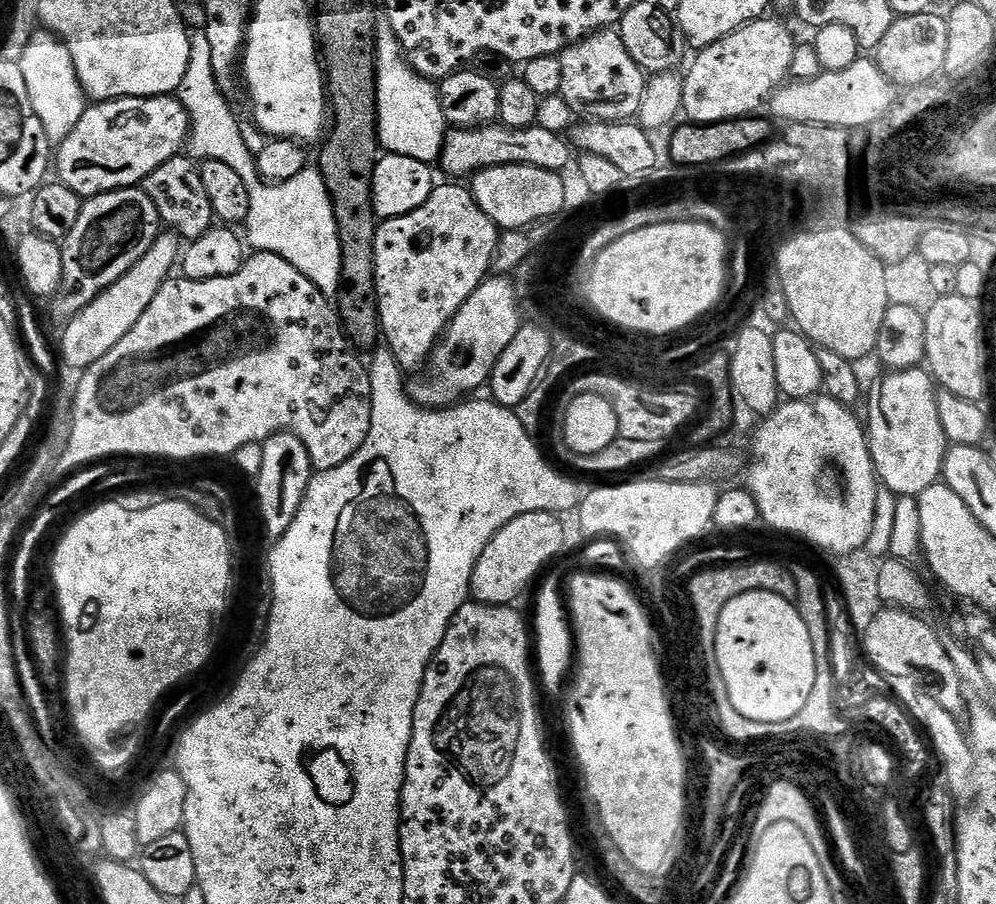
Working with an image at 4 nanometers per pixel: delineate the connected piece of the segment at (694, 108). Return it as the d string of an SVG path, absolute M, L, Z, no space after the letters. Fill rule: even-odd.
M761 18L752 20L749 24L744 24L738 30L734 30L730 34L726 34L726 38L722 38L718 42L714 42L710 46L699 49L695 53L696 61L692 64L692 69L686 72L684 76L684 110L683 115L687 117L693 124L709 124L710 122L722 122L723 120L737 120L740 116L750 116L761 111L760 107L765 107L766 101L771 97L772 93L789 79L788 71L790 70L790 61L794 59L794 50L796 49L797 37L792 37L792 32L780 20L768 20L769 18Z

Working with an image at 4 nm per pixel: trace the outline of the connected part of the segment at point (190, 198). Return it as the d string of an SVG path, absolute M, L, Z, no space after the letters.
M181 154L170 158L170 162L162 162L154 174L146 177L142 187L150 202L154 202L161 221L185 241L202 238L202 234L214 227L216 215L210 206L210 197L206 194L197 161L191 155Z

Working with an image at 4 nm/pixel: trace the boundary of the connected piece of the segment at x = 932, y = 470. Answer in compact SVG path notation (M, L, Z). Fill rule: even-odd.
M923 367L892 370L884 375L888 376L882 377L866 396L868 449L872 451L877 477L885 489L897 498L918 498L922 490L941 479L950 447L946 430L942 430L938 419L938 385L932 373Z

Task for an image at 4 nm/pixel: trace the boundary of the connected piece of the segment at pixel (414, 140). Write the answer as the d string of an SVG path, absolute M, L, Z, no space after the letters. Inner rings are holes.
M387 26L381 27L376 33L376 93L378 94L378 130L381 149L388 154L402 154L406 158L418 158L418 162L423 164L435 165L439 161L446 135L440 93L433 81L420 76L409 66L398 38Z

